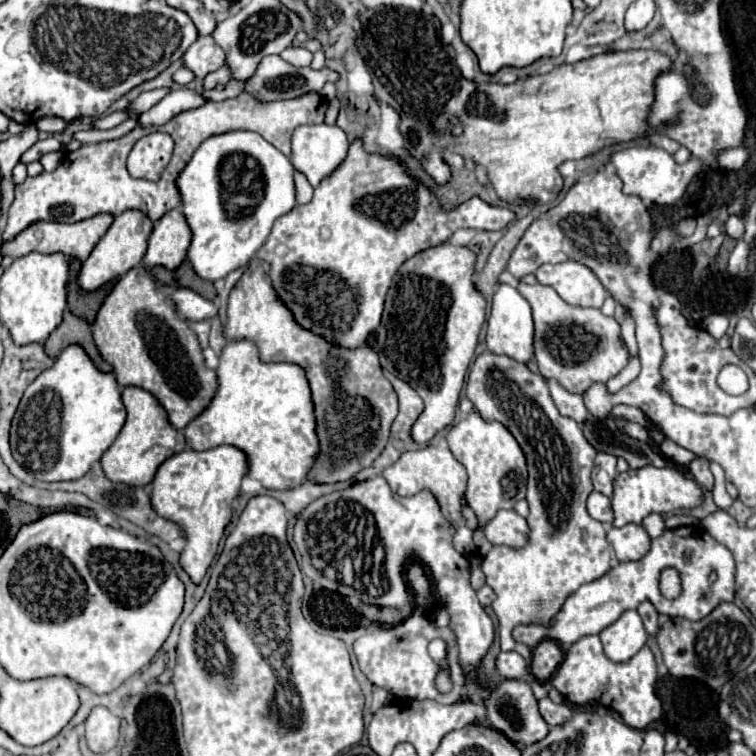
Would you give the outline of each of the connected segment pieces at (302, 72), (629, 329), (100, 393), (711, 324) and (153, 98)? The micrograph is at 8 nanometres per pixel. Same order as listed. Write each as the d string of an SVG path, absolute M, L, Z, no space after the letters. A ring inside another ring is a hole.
M269 55L259 63L255 75L247 81L245 91L253 93L261 101L275 101L275 99L293 99L309 91L321 91L321 87L331 81L337 83L339 73L323 67L293 67L283 61L279 55Z
M629 317L621 323L621 335L623 335L625 347L629 351L629 359L633 359L637 355L637 341L635 341L635 325Z
M69 345L55 359L53 367L45 369L27 389L17 407L11 425L13 457L25 465L39 481L81 479L95 461L109 449L125 423L127 411L121 399L121 387L113 373L103 373L95 367L89 355L79 345Z
M709 315L705 321L703 321L703 327L715 337L715 339L721 339L727 329L729 329L729 319L727 315Z
M159 87L159 89L153 89L153 91L141 93L141 95L137 97L137 101L133 101L133 103L129 105L131 113L143 113L143 111L151 109L151 107L153 107L155 103L159 103L169 91L171 91L171 89L167 89L167 87Z

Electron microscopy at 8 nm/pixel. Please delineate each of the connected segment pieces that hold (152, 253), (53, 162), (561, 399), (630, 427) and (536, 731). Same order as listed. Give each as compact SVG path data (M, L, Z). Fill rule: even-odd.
M171 209L163 215L149 237L149 249L145 253L145 265L163 265L167 269L177 269L187 255L191 243L191 227L179 209Z
M61 151L50 152L45 153L45 155L39 159L39 163L43 165L43 169L45 169L45 171L55 171L55 169L59 167L61 159L63 159L63 153L61 153Z
M555 379L549 381L549 391L551 391L551 397L553 397L553 401L555 401L561 415L571 417L577 423L585 423L587 407L585 407L585 403L583 403L583 399L579 395L565 391L559 383L555 383Z
M627 423L625 433L627 433L629 437L633 437L633 439L639 439L639 441L647 441L647 439L649 439L647 429L641 427L641 425L637 425L637 423Z
M501 681L493 689L493 693L485 705L489 711L487 713L489 725L495 727L497 731L505 733L517 745L531 745L549 733L549 725L539 715L537 699L533 697L533 691L525 681Z

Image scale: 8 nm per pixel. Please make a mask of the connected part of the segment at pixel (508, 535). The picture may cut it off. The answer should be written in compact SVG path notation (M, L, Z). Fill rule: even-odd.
M499 511L485 527L485 535L493 545L507 545L511 549L527 545L527 519L515 511Z

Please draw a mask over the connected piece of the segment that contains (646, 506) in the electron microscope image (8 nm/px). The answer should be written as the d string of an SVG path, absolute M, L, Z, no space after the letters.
M672 463L663 469L657 469L653 465L643 469L629 469L625 473L619 473L613 487L613 513L615 521L613 527L623 527L627 523L639 525L649 513L673 513L679 509L695 509L703 503L703 489L695 479L687 479L681 471Z

